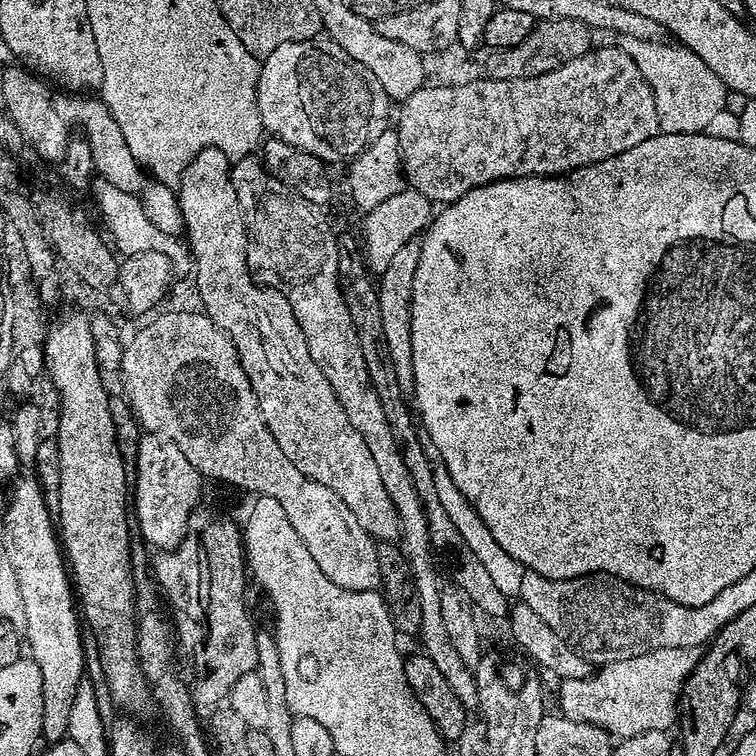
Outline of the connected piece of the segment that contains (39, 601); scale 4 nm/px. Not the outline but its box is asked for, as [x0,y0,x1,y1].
[3,480,86,742]

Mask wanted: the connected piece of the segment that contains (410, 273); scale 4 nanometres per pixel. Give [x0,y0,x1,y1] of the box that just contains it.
[377,239,421,398]

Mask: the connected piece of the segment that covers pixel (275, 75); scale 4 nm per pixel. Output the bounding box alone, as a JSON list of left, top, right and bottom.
[256,38,390,162]

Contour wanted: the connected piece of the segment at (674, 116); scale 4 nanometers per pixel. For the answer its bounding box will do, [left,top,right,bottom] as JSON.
[622,36,729,132]

